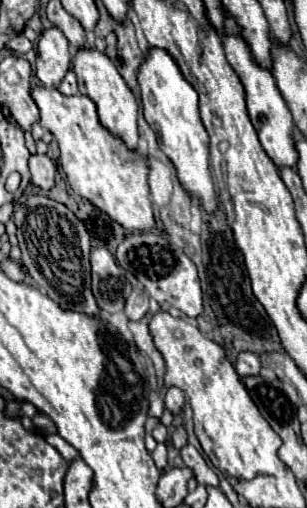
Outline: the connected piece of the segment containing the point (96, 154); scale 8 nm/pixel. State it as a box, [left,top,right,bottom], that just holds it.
[31,85,155,231]

